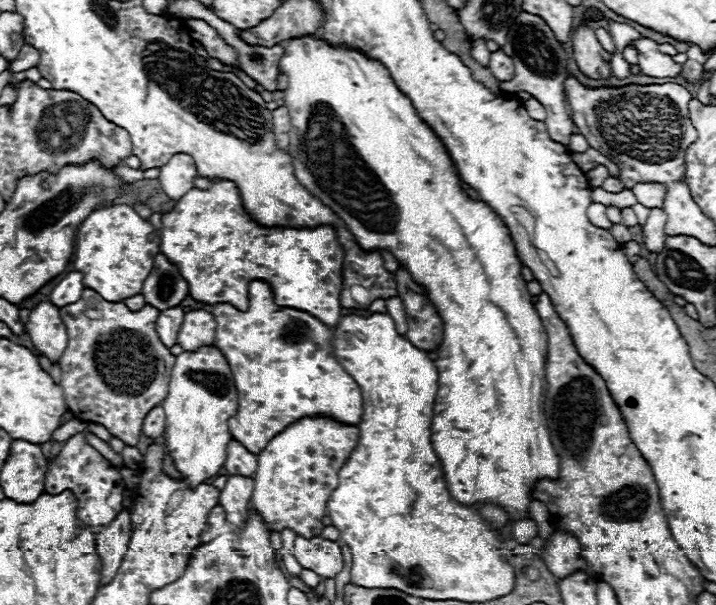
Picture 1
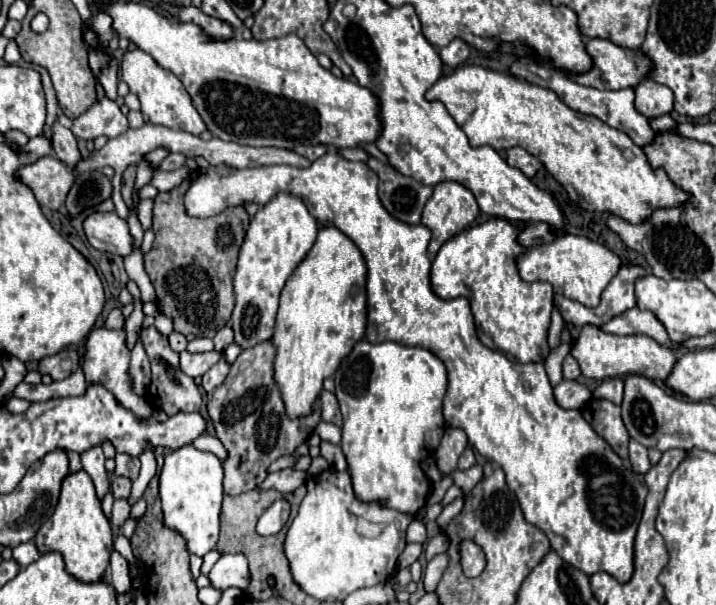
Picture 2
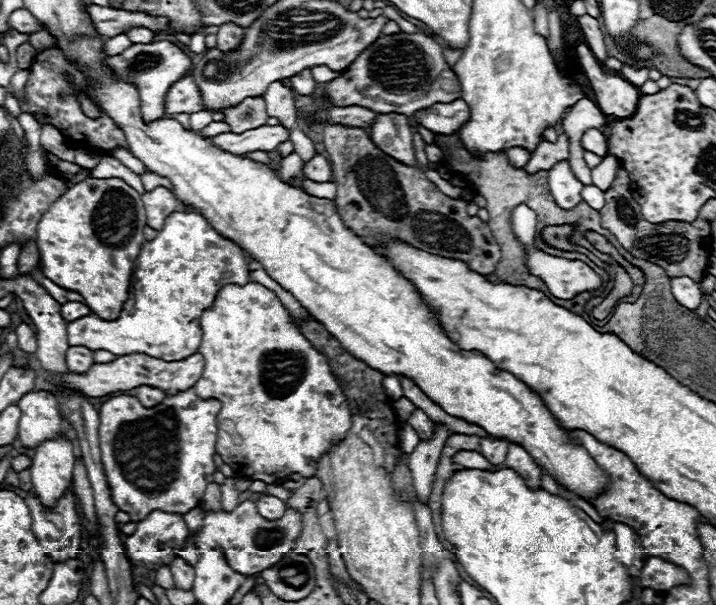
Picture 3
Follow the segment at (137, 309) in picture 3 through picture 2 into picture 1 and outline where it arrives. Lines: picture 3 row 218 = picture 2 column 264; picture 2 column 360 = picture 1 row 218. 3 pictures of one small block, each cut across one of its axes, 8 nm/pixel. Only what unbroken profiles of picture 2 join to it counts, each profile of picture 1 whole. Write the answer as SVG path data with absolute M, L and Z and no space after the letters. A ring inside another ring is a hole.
M222 180L208 190L192 188L186 192L172 212L162 214L162 230L160 230L160 252L182 268L182 276L186 276L190 284L190 296L198 302L206 304L234 304L238 310L248 308L248 286L252 280L266 280L274 290L274 300L278 306L288 306L296 310L304 310L326 326L336 326L340 320L340 290L342 290L342 264L344 264L344 248L338 242L334 226L318 226L318 228L268 228L250 218L244 210L240 192L234 182Z

